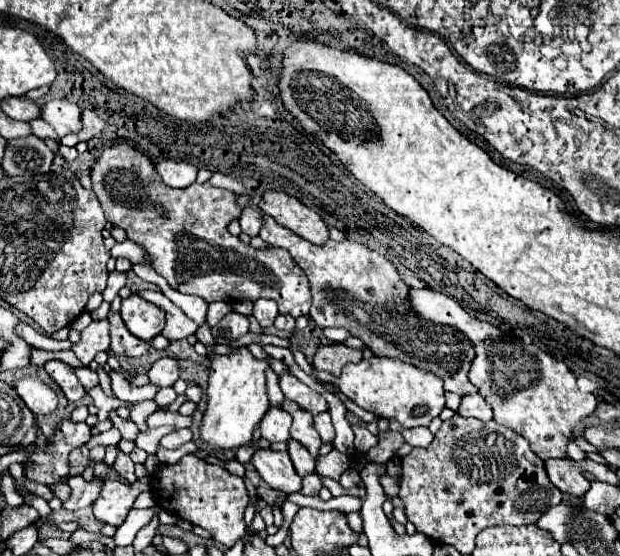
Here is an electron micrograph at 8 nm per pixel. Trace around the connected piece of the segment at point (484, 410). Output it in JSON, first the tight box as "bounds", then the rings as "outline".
{"bounds":[458,393,492,421],"outline":[[[474,393],[474,395],[462,397],[458,415],[462,415],[462,417],[476,417],[480,421],[490,421],[492,419],[492,409],[478,393]]]}

